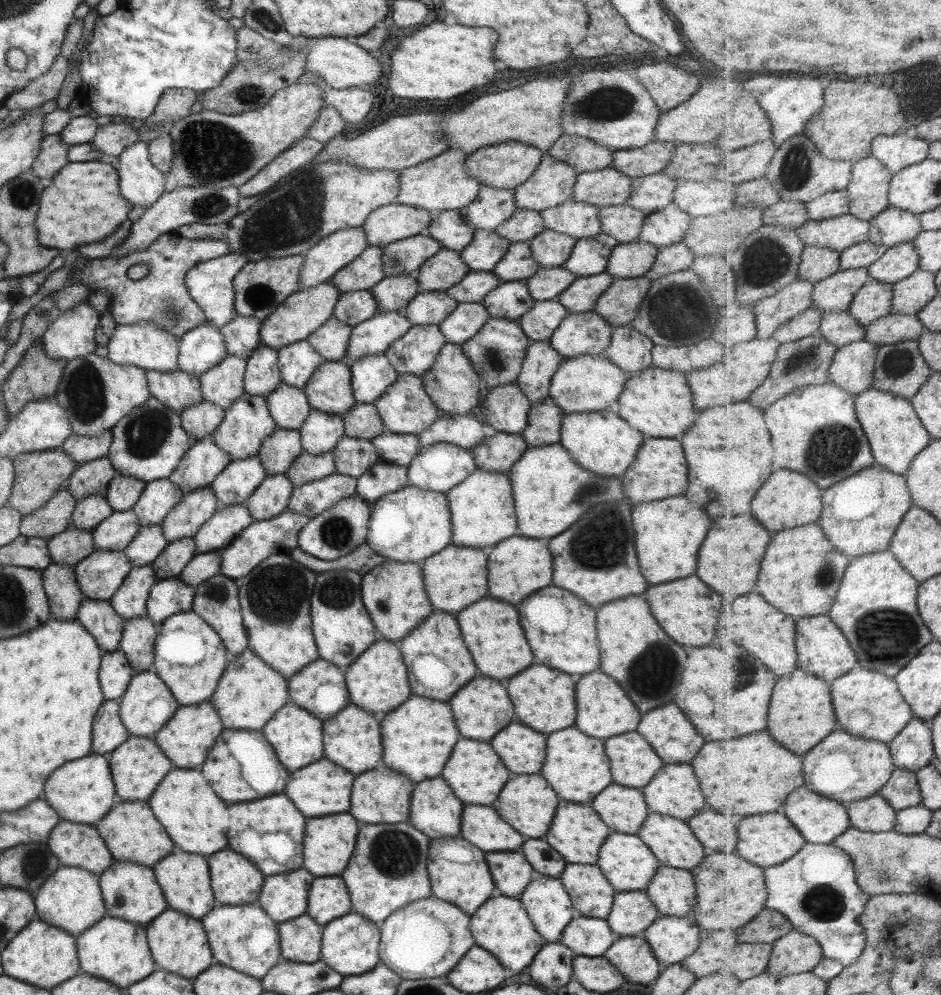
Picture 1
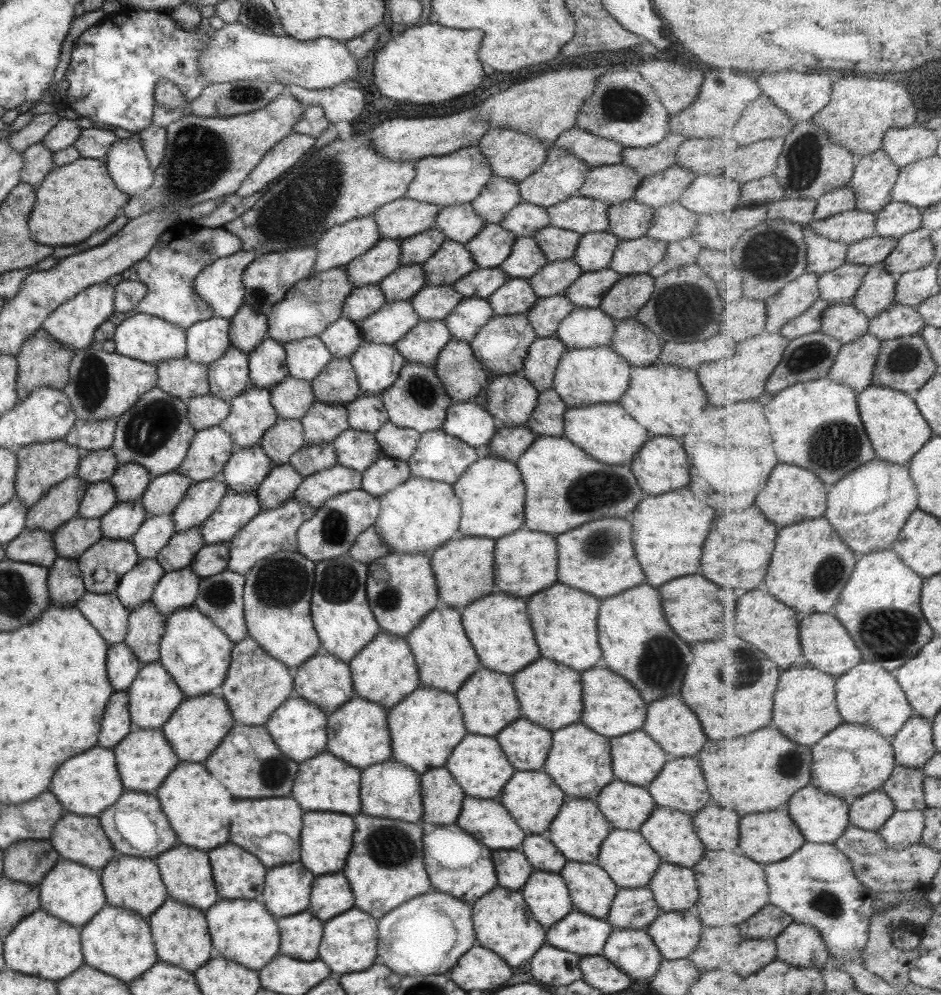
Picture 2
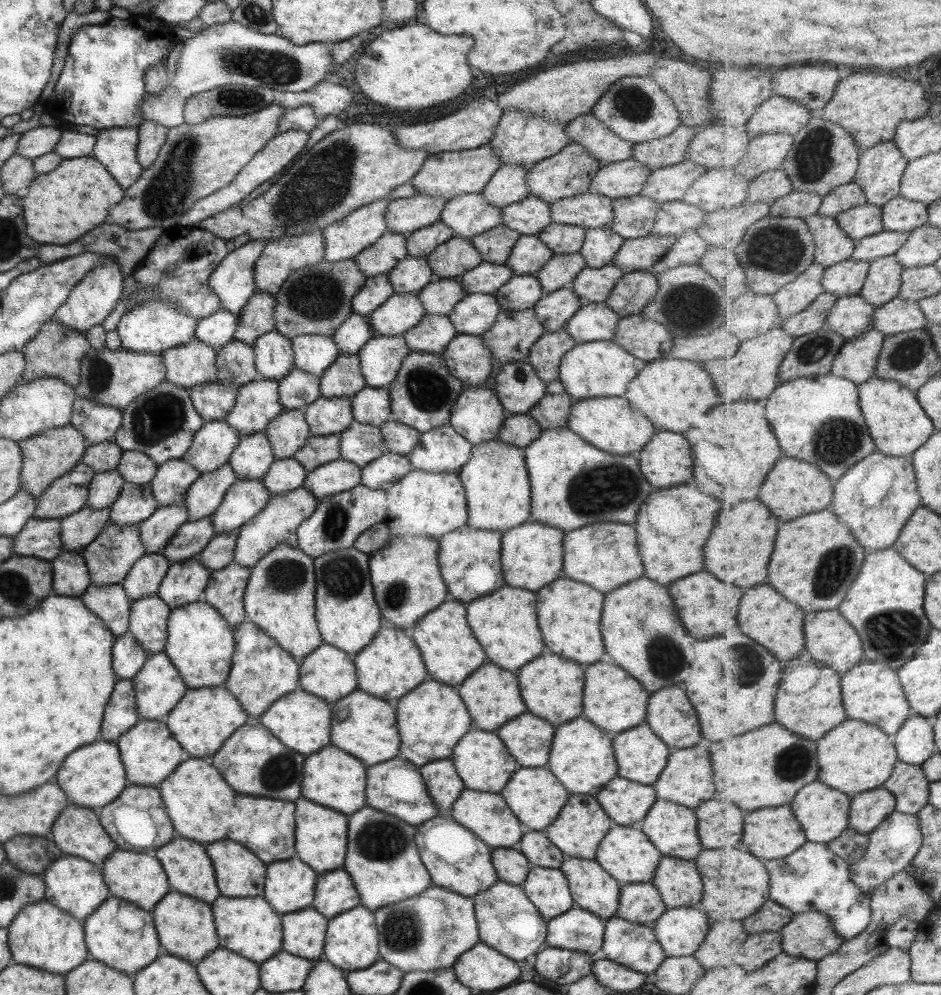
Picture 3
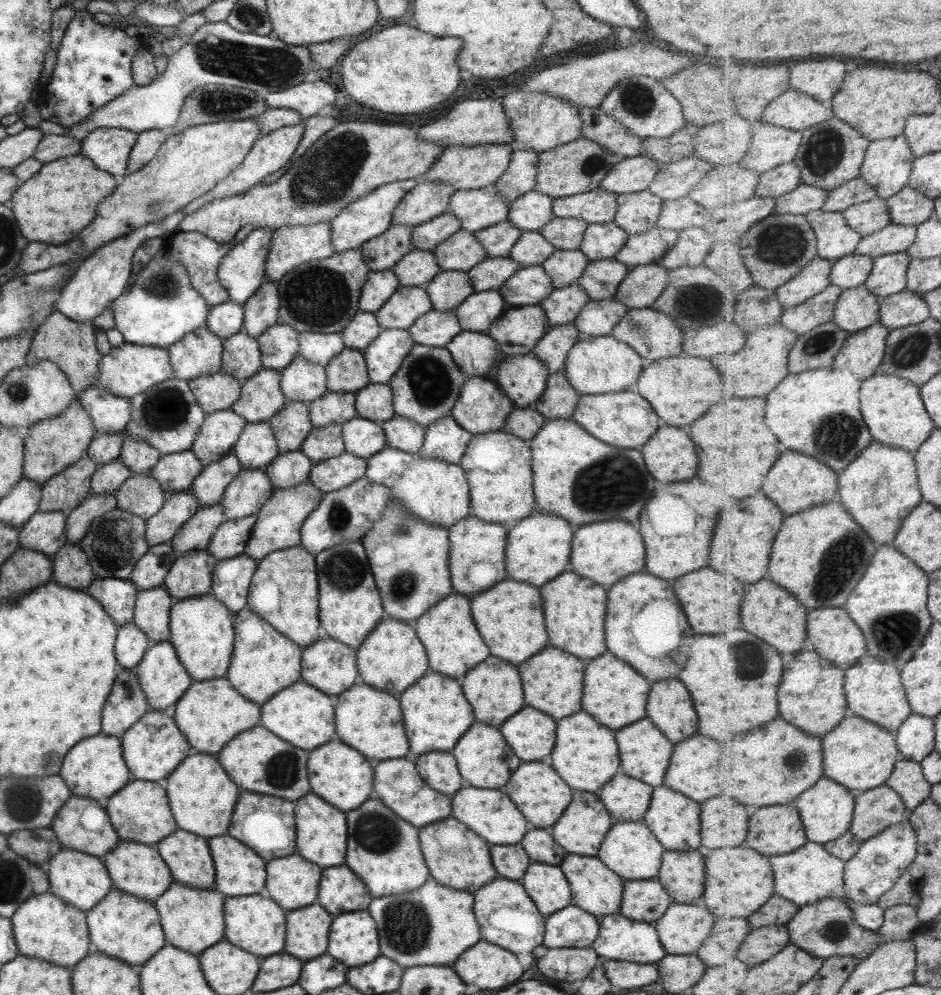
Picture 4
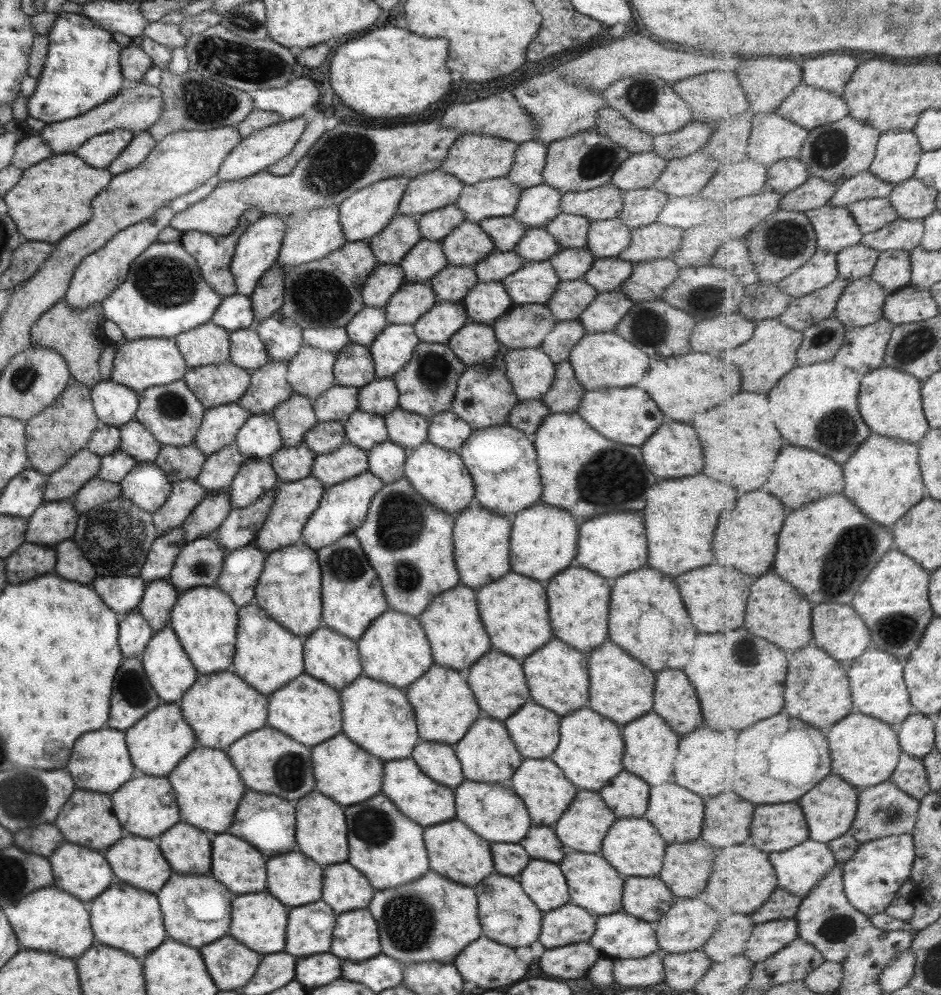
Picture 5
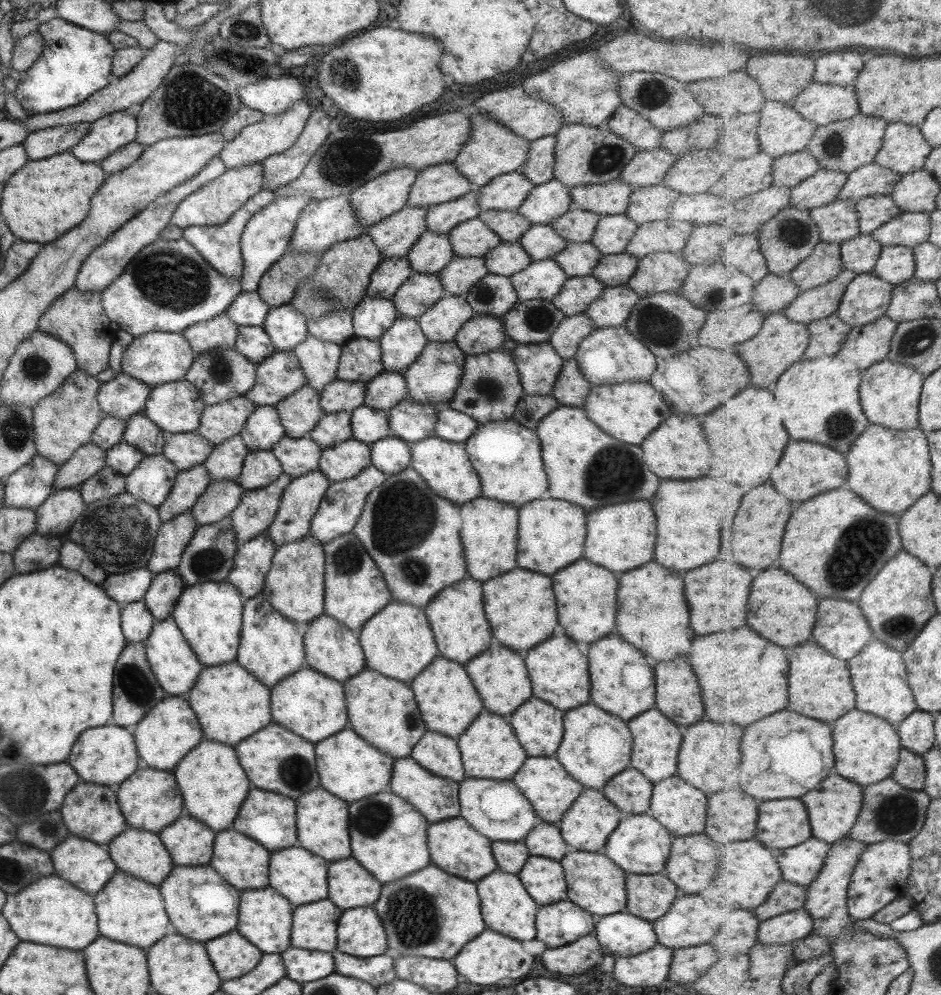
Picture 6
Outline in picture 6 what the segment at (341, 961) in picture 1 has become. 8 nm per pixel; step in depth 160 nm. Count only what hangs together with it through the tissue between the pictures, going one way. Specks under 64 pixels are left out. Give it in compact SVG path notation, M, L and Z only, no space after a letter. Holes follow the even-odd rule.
M358 907L342 910L336 924L337 950L357 958L384 954L385 933L373 908Z

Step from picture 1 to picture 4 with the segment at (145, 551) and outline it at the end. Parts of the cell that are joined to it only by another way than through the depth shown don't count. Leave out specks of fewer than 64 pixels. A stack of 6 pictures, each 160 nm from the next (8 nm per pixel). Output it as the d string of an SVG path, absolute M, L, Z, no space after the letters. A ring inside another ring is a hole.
M188 491L171 492L161 508L145 521L145 542L152 547L165 544L199 509L195 497Z

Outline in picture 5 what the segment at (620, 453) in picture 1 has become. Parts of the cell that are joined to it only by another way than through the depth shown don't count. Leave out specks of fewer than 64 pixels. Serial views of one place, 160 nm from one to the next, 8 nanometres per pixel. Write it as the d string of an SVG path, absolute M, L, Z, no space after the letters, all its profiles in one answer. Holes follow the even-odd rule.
M634 386L602 387L593 391L584 391L575 412L603 438L611 442L629 444L629 446L641 446L645 442L645 438L649 438L649 434L653 434L653 430L663 422L663 416L655 408L653 400L649 399L643 390Z

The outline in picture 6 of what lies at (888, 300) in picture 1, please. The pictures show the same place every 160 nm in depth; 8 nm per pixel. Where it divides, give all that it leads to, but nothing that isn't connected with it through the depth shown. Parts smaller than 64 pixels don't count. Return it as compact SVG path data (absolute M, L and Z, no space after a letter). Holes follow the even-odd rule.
M884 246L873 273L895 286L908 281L916 273L914 249L905 246Z

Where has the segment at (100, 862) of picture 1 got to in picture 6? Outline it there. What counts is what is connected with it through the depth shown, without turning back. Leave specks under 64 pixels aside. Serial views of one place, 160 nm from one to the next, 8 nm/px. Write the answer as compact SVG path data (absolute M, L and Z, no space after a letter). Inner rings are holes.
M80 781L64 796L61 808L58 811L69 835L105 846L127 827L115 800L114 788Z

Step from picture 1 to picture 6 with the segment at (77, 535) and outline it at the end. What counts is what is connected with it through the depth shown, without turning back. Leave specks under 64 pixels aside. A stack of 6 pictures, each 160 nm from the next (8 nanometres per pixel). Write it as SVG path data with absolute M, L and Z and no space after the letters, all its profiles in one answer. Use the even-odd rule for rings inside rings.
M106 465L84 480L78 487L85 505L91 504L100 498L115 496L124 492L124 477L113 473Z

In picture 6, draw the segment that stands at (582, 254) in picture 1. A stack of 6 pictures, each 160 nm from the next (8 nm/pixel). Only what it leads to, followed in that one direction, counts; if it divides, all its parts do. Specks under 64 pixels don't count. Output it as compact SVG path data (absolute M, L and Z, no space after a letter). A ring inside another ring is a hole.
M624 214L600 217L590 238L590 243L605 254L621 254L638 227Z

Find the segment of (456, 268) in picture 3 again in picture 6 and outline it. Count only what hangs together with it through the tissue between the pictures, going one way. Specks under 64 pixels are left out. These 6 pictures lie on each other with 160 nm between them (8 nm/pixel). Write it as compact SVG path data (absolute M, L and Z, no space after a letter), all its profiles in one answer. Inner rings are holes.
M478 217L460 222L446 235L455 257L479 258L502 240Z

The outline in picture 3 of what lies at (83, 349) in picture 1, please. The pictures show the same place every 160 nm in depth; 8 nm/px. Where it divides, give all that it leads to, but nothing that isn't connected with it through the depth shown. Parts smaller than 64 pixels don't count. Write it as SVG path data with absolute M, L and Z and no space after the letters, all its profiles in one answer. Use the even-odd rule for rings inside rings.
M104 257L98 266L94 266L85 276L70 290L65 302L55 310L52 318L65 328L72 328L85 334L88 328L101 324L105 317L115 308L123 290L122 280L114 257Z

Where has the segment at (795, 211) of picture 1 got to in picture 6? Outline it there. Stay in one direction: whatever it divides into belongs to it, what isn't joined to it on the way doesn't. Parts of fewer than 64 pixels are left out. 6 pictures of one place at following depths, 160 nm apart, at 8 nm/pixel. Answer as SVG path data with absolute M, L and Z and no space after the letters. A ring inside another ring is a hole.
M819 169L813 176L792 187L791 206L811 212L837 200L848 181L849 173Z

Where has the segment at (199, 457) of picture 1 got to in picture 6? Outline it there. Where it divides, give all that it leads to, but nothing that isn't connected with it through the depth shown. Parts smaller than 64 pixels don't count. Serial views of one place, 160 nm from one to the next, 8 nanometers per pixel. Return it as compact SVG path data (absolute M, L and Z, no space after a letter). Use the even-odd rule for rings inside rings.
M243 395L226 402L205 405L195 433L201 439L205 439L209 446L217 446L239 435L245 427L247 417L255 411L255 408Z

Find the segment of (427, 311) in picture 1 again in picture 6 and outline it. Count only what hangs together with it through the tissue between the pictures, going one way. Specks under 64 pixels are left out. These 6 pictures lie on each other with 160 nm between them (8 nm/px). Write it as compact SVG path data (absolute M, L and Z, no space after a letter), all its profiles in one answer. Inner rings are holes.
M453 257L438 273L445 295L464 295L487 274L483 257Z

